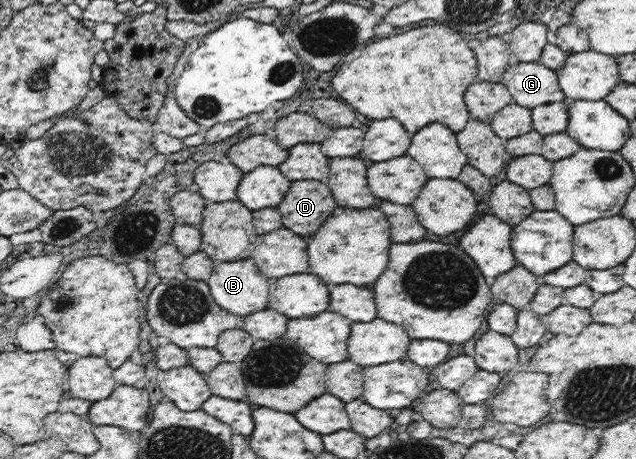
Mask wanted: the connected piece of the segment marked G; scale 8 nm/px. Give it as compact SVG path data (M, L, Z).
M539 61L516 62L504 72L502 84L509 90L514 102L525 108L566 101L556 71Z

